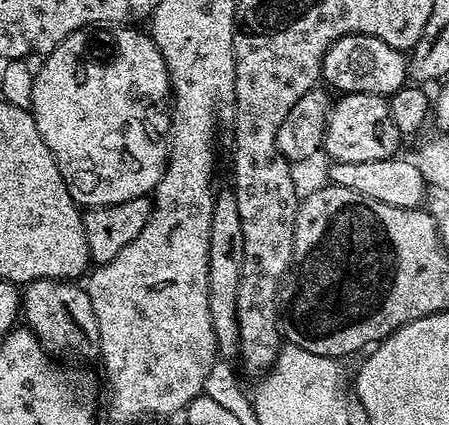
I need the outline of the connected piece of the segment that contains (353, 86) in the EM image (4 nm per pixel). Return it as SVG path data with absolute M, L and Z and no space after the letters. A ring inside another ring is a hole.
M341 36L326 45L321 80L324 85L332 84L339 94L360 92L389 98L408 83L409 60L400 49L381 42L376 36Z

